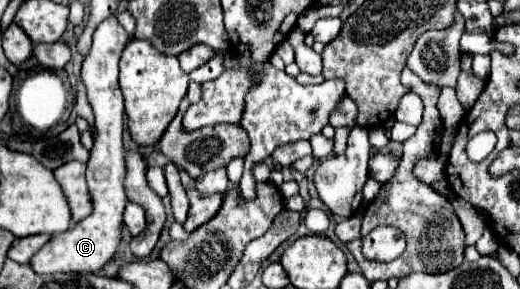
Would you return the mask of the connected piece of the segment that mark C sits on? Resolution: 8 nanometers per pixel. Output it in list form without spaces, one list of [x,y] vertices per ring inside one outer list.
[[[116,17],[104,19],[96,31],[94,31],[94,43],[84,59],[82,65],[82,81],[88,89],[88,103],[94,111],[94,147],[90,151],[88,167],[86,167],[86,181],[88,181],[88,193],[92,201],[92,213],[78,221],[74,227],[70,227],[64,233],[52,235],[48,245],[32,257],[30,267],[40,273],[82,273],[92,271],[96,273],[102,269],[104,263],[108,263],[120,243],[120,225],[122,225],[122,213],[128,203],[124,193],[124,147],[122,147],[122,127],[124,127],[124,101],[122,91],[118,85],[118,61],[120,53],[124,51],[128,43],[128,33],[124,27],[116,21]]]

